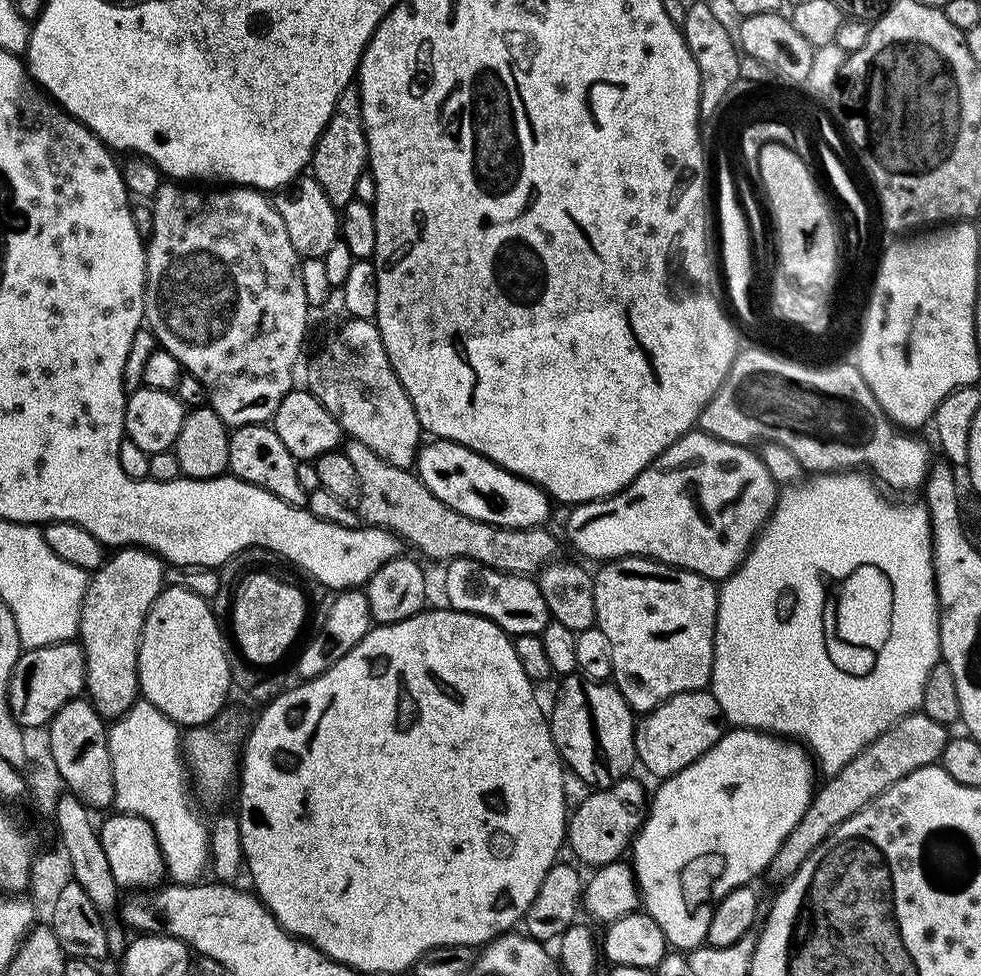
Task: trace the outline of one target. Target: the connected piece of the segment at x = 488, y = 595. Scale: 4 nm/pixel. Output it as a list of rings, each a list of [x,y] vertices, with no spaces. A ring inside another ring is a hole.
[[[476,570],[480,572],[452,572],[448,580],[456,584],[455,611],[474,614],[494,622],[515,638],[522,634],[539,636],[548,625],[549,615],[546,598],[542,598],[539,583],[531,575],[495,570]]]

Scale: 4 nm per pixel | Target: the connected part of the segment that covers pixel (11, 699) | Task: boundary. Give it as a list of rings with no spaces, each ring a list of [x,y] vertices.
[[[65,642],[21,651],[8,679],[8,705],[13,720],[25,730],[43,729],[66,701],[77,699],[85,691],[87,678],[86,658],[79,643]]]

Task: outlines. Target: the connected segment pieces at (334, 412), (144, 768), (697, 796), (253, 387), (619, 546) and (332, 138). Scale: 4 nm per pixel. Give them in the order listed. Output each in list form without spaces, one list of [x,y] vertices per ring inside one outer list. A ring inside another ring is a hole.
[[[345,319],[321,338],[316,353],[309,358],[307,391],[318,398],[318,402],[322,402],[324,409],[338,422],[345,437],[362,442],[362,446],[370,446],[370,450],[374,450],[378,458],[390,462],[390,466],[411,469],[416,463],[416,453],[422,443],[418,414],[402,382],[398,382],[398,374],[394,374],[394,366],[390,366],[382,334],[376,329],[375,323],[371,319]]]
[[[138,698],[122,715],[115,717],[107,725],[110,746],[110,766],[114,770],[115,811],[130,816],[141,816],[150,824],[156,835],[160,853],[164,859],[164,871],[180,884],[195,883],[209,867],[209,825],[200,817],[198,809],[192,805],[190,776],[182,755],[182,732],[158,706],[148,700]]]
[[[733,727],[728,731],[721,735],[718,742],[714,742],[714,746],[710,746],[710,750],[706,750],[706,754],[702,754],[702,758],[698,758],[678,774],[661,779],[657,783],[660,785],[657,786],[653,796],[651,793],[646,815],[630,845],[632,875],[636,877],[636,887],[640,890],[643,911],[650,918],[654,918],[654,922],[658,922],[665,941],[676,950],[699,948],[707,941],[707,930],[710,927],[710,920],[714,916],[717,901],[723,899],[736,888],[751,885],[754,881],[752,879],[759,872],[761,875],[767,869],[769,862],[778,850],[778,846],[782,846],[782,842],[790,834],[790,830],[794,830],[794,826],[798,826],[802,814],[806,814],[812,801],[814,764],[809,753],[797,741],[782,736],[773,736],[770,732],[759,732],[756,728]]]
[[[176,182],[161,183],[156,197],[150,201],[153,214],[153,234],[146,241],[146,290],[144,291],[144,318],[146,326],[156,335],[156,343],[174,358],[178,358],[181,369],[187,375],[198,378],[204,387],[207,407],[222,418],[229,429],[250,426],[251,424],[268,424],[278,410],[278,402],[293,391],[292,367],[300,356],[300,347],[304,344],[304,335],[308,332],[308,312],[306,290],[302,286],[302,266],[304,260],[290,243],[290,234],[286,222],[278,214],[273,201],[265,193],[254,188],[224,186],[221,192],[199,192],[196,186],[181,186]]]
[[[693,430],[687,432],[678,442],[674,442],[666,449],[660,457],[646,470],[642,470],[630,482],[627,488],[621,492],[616,492],[612,496],[607,496],[601,500],[591,500],[585,504],[575,505],[568,516],[568,540],[584,556],[589,556],[595,562],[607,562],[618,560],[622,556],[646,556],[649,560],[659,560],[661,564],[669,564],[671,568],[685,568],[691,572],[702,574],[713,582],[723,582],[739,568],[740,564],[748,556],[749,550],[756,537],[760,535],[768,519],[772,517],[772,512],[776,508],[776,497],[778,495],[778,485],[770,478],[770,470],[762,466],[759,455],[751,447],[743,444],[731,444],[725,440],[714,438],[711,434],[703,430]]]
[[[349,86],[342,90],[336,103],[336,112],[318,138],[312,152],[310,175],[318,182],[318,186],[322,186],[322,190],[326,190],[326,198],[330,198],[332,205],[341,210],[355,200],[354,185],[367,168],[368,143],[364,137],[364,123],[360,120],[360,90],[359,87]]]

